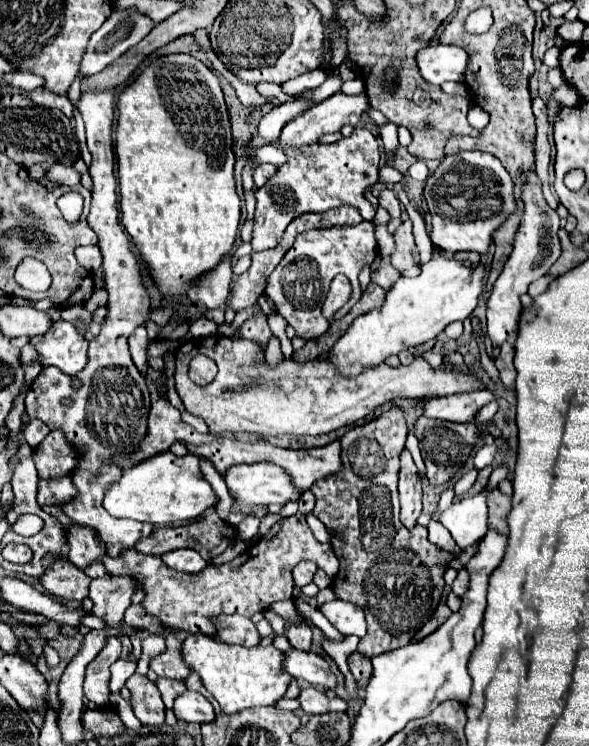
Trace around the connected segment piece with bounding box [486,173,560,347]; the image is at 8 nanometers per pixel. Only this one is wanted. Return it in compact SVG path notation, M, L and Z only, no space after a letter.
M536 173L528 175L528 179L524 181L524 191L522 191L522 199L526 205L520 229L516 233L514 239L514 249L512 255L504 267L504 271L500 273L500 277L494 283L494 289L488 297L488 323L486 323L486 335L492 341L492 347L500 347L510 333L514 333L518 329L518 321L522 315L522 303L520 303L520 295L528 291L528 285L546 275L548 269L552 267L552 263L560 257L560 243L558 243L558 227L560 227L560 217L556 211L552 211L544 197L542 197L542 183L536 177Z

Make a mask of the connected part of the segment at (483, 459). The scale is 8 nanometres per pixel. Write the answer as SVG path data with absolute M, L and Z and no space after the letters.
M486 445L486 447L482 447L480 451L476 451L474 467L480 471L480 469L484 469L486 465L490 465L490 463L492 463L494 453L496 453L496 445Z

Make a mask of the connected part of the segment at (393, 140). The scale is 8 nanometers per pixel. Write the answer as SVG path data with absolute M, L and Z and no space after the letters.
M388 122L380 127L380 138L382 139L383 151L386 155L386 165L392 166L394 160L394 151L398 146L398 126Z

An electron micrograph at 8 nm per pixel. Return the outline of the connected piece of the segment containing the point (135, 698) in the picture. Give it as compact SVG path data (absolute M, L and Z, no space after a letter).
M134 673L126 681L126 687L132 693L132 711L140 719L140 723L146 727L164 725L166 709L158 687L148 677L142 677L138 673Z

